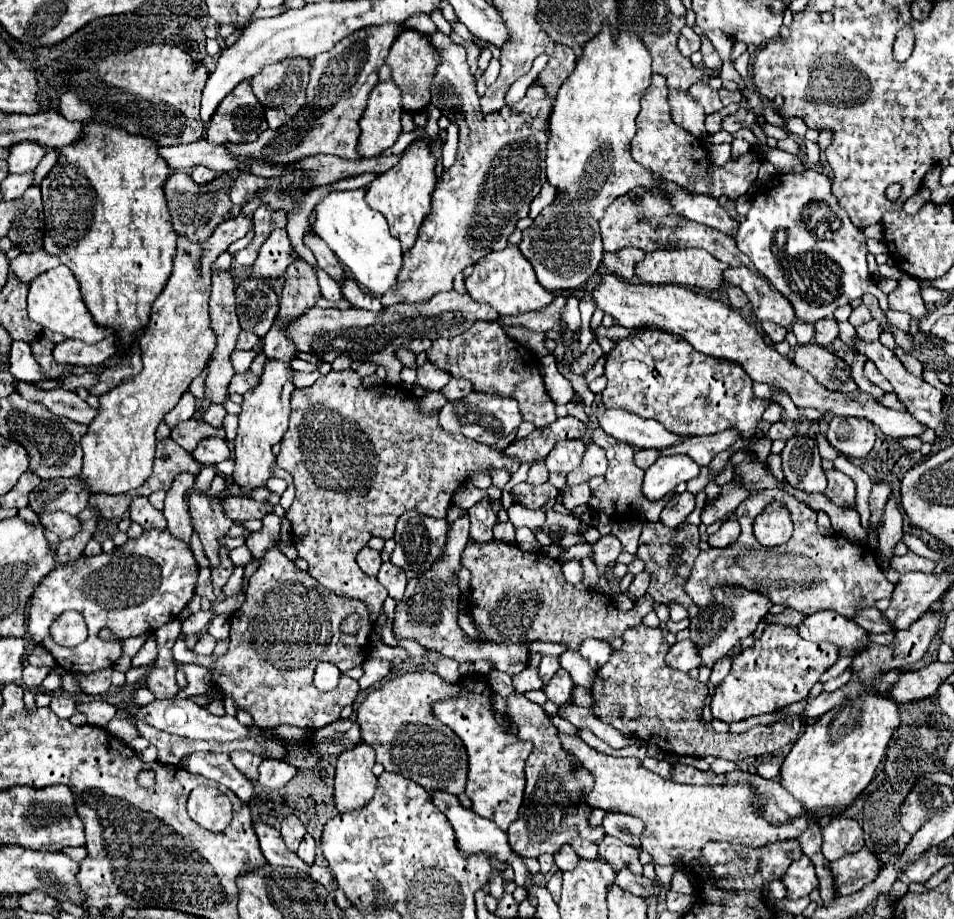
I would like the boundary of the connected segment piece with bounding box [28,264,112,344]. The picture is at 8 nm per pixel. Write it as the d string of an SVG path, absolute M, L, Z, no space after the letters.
M56 266L48 272L42 272L30 282L28 288L28 316L40 324L42 328L48 328L52 332L60 332L66 338L78 338L86 344L96 344L112 334L108 328L96 328L92 324L92 316L88 316L88 308L84 308L82 294L80 294L80 282L76 276L64 266Z

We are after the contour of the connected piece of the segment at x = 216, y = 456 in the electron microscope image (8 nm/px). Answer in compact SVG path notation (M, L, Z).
M204 440L204 444L200 444L200 448L196 448L196 452L192 456L202 466L208 466L208 464L216 466L222 460L230 458L230 448L228 448L226 440Z

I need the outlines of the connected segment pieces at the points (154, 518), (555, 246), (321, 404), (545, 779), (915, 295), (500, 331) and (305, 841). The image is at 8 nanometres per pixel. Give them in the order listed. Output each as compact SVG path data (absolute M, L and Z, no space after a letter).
M136 496L130 504L130 518L132 522L138 522L144 530L148 528L166 528L166 518L162 510L156 510L146 496Z
M608 28L586 44L582 58L578 60L574 72L560 86L556 94L554 108L550 112L550 138L546 154L546 178L558 190L556 200L546 206L532 222L530 228L522 232L520 252L534 264L536 276L572 276L572 288L584 284L596 274L602 264L602 240L598 222L604 210L622 194L636 186L658 184L656 174L644 170L630 156L630 142L636 134L636 116L640 112L640 98L650 84L650 52L632 32L622 32L620 38L612 40Z
M330 370L328 374L320 376L310 388L300 388L292 394L292 416L290 416L290 428L288 432L284 434L284 440L280 442L282 450L276 458L278 466L284 468L286 472L292 474L294 478L294 486L296 486L296 498L294 498L294 504L286 510L286 518L290 520L292 524L292 542L298 550L298 556L304 558L310 566L310 576L314 576L322 586L326 586L328 590L340 594L340 596L348 596L348 598L360 598L364 600L370 608L372 608L372 622L376 620L388 592L386 588L378 582L376 576L368 576L364 574L358 564L356 564L356 554L360 552L360 548L366 546L366 542L372 538L372 536L382 536L382 538L392 538L394 534L394 524L400 516L400 512L404 510L410 510L410 508L416 508L418 512L424 512L424 514L430 514L430 516L436 516L436 518L444 518L446 516L446 510L452 502L452 494L458 490L460 484L464 484L468 480L468 476L472 474L478 474L478 472L486 472L490 474L492 470L496 468L504 468L508 470L510 474L514 474L518 468L520 468L520 460L516 460L514 456L508 456L506 452L502 450L496 450L496 448L490 448L486 444L480 444L476 440L470 440L462 434L452 434L452 432L444 432L436 420L436 412L432 416L420 416L420 412L416 412L416 396L408 390L404 390L402 386L398 384L380 384L380 386L374 386L374 388L364 388L362 386L362 378L354 372L354 370Z
M514 692L508 700L508 714L520 726L520 740L532 740L534 750L526 760L526 792L520 806L518 820L508 828L508 842L518 856L538 858L540 854L556 854L568 840L584 838L590 842L600 842L604 838L604 828L590 826L592 808L584 804L586 794L594 786L594 776L576 762L576 758L564 750L558 728L552 724L550 716L540 704L530 702L524 694Z
M902 278L896 290L888 294L888 302L890 310L908 312L912 318L924 318L928 314L928 308L920 296L920 286L914 278Z
M476 322L464 334L452 338L436 338L426 356L428 360L432 360L434 366L448 372L450 376L472 382L476 392L498 394L518 400L522 418L532 422L536 428L544 428L558 418L556 406L544 388L544 380L540 376L534 354L522 344L510 340L504 334L504 328L500 328L500 324L496 322Z
M306 834L304 838L302 838L302 842L300 842L300 848L298 848L298 856L306 862L306 864L314 864L314 856L316 856L316 842L314 842L314 838L310 836L310 834Z

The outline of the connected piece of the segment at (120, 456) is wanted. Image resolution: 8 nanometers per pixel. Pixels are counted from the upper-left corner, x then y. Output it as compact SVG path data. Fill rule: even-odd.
M238 216L224 220L210 238L198 244L184 234L178 236L178 254L172 276L152 304L148 330L140 336L144 368L138 376L124 380L108 394L100 396L96 420L82 440L84 464L78 480L92 494L124 494L152 474L156 438L154 432L164 414L176 406L190 382L204 370L216 348L216 332L210 324L210 272L216 258L252 228L252 220Z

